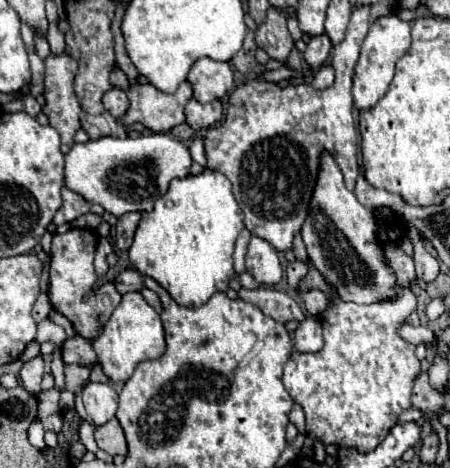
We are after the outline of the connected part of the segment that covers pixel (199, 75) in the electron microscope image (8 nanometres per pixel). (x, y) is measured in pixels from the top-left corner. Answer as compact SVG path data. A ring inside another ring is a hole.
M203 57L195 61L187 75L187 81L193 87L193 97L197 101L211 103L233 89L233 71L229 63Z

